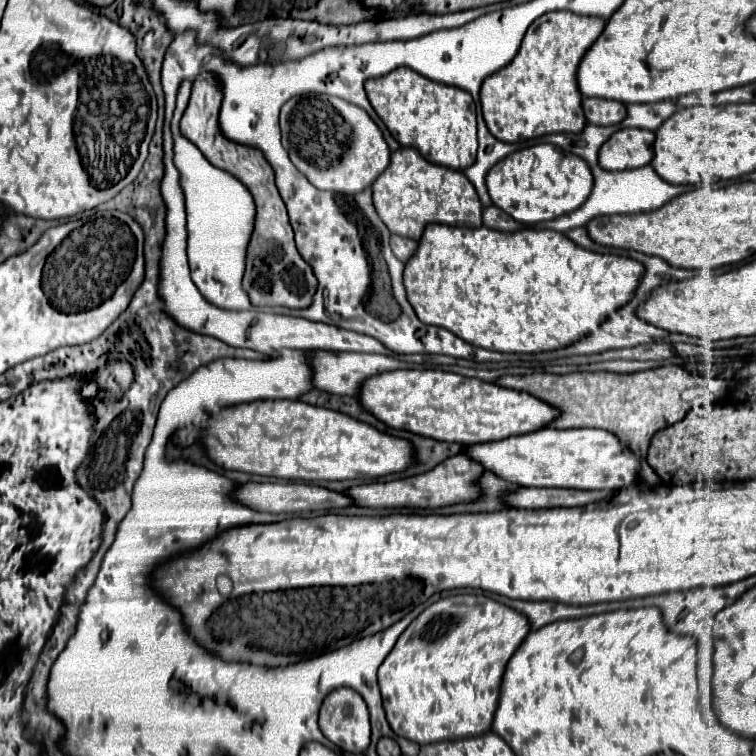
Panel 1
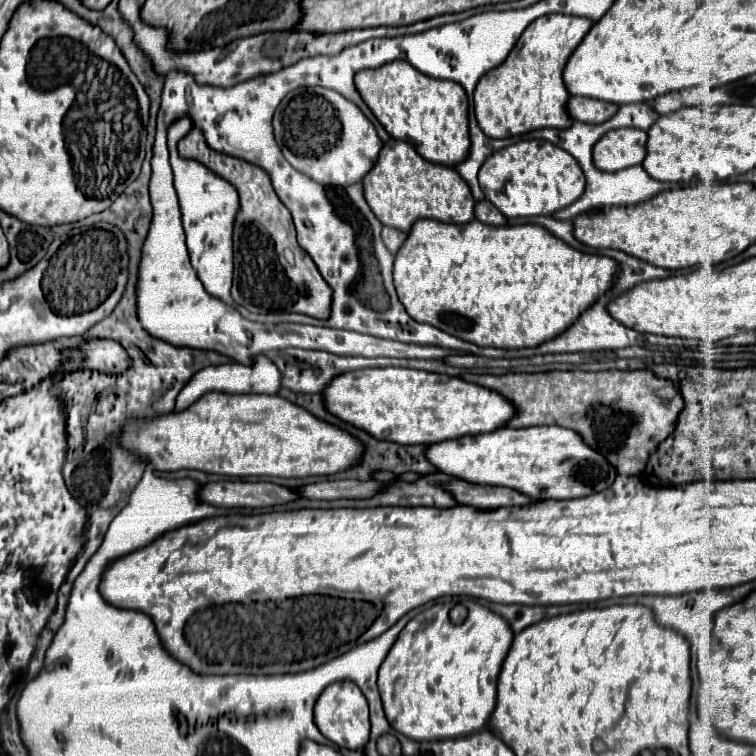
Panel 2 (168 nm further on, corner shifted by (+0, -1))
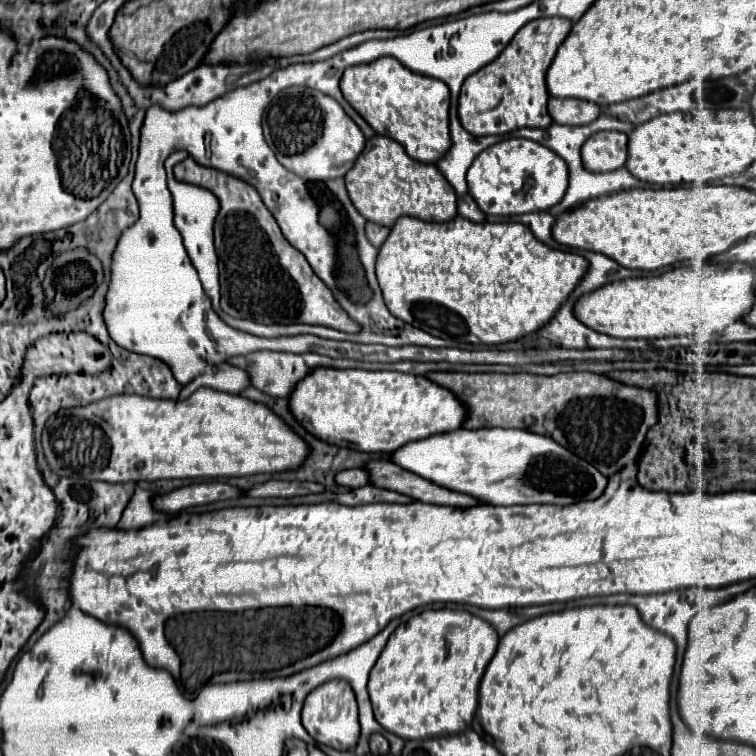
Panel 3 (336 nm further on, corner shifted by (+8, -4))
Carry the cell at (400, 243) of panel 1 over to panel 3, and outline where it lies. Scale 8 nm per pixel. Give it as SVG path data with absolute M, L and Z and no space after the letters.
M367 222L367 238L369 238L369 242L375 246L375 248L379 248L385 240L387 240L387 236L389 236L389 228L385 228L385 226L379 226L379 224L375 224L375 222Z

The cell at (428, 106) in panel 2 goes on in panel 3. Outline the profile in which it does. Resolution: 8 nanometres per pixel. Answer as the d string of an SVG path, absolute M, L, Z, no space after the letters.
M383 56L371 64L347 68L341 78L341 92L377 134L397 140L411 158L425 164L435 164L449 152L451 98L445 82L415 74L399 60Z

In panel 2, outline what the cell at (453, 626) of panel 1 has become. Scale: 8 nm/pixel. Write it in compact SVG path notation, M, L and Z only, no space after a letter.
M465 601L467 619L459 625L449 619L449 603L435 603L433 607L415 615L407 627L397 637L395 645L387 653L385 661L379 669L379 693L385 709L385 717L389 725L415 741L435 741L449 737L463 737L485 729L493 709L495 709L495 693L497 693L497 677L501 671L501 663L507 657L507 651L513 641L513 631L509 623L489 611L487 607Z

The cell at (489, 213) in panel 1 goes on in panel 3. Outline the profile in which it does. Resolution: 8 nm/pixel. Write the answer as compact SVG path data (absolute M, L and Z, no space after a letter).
M467 194L463 198L459 198L457 202L457 210L463 218L473 220L473 222L485 222L485 214L479 210L479 206L473 202L473 198Z

